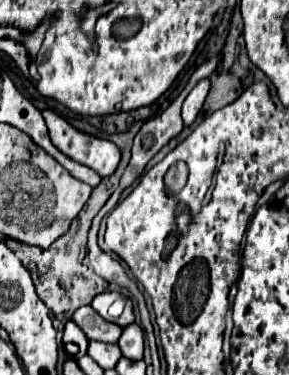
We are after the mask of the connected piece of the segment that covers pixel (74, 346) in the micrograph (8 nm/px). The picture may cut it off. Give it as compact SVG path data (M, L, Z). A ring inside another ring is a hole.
M68 321L64 327L64 347L68 351L70 357L78 359L82 355L86 355L86 347L88 347L88 339L86 335L80 331L80 327L76 327L74 321Z

